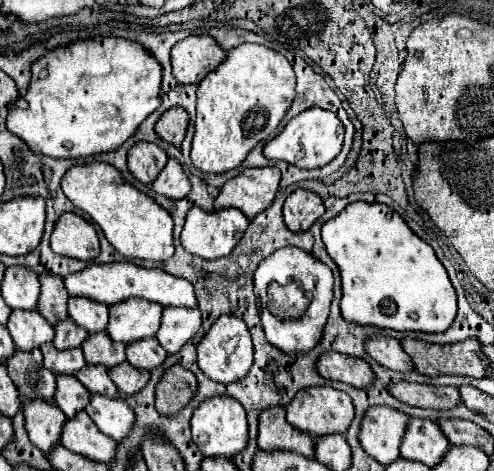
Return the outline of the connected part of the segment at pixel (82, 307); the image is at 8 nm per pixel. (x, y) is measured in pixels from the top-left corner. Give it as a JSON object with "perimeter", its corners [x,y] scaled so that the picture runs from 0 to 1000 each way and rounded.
{"perimeter":[[[142,631],[138,639],[138,665],[142,677],[170,694],[182,711],[215,703],[219,690],[219,652],[190,643],[190,639],[170,639],[170,631]]]}

